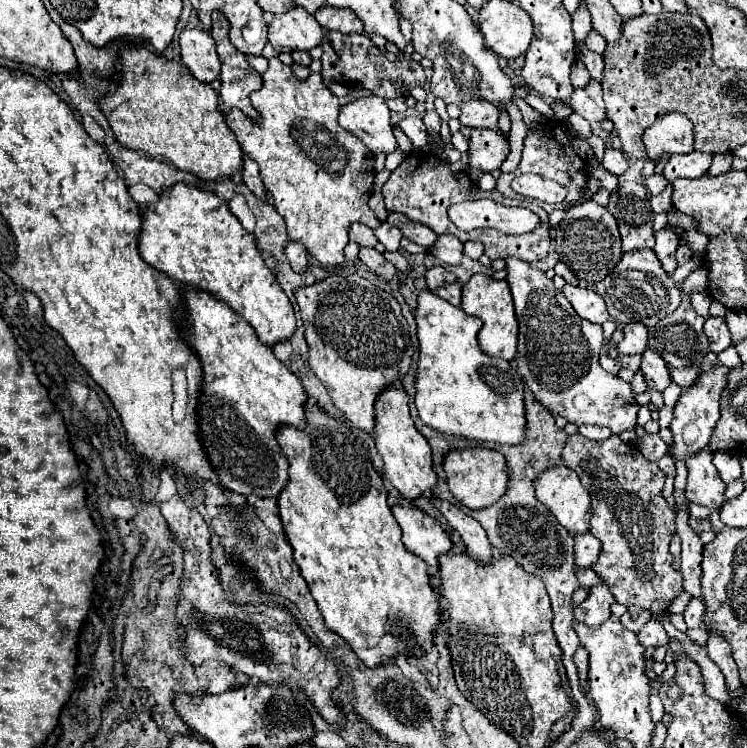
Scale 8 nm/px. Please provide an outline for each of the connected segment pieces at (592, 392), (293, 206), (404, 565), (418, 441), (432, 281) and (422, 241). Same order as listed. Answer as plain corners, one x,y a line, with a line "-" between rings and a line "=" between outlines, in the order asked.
507,259
507,273
519,321
515,363
523,381
533,391
535,401
575,425
609,427
615,435
633,429
639,405
635,403
631,385
599,365
603,345
601,325
581,319
563,291
555,289
553,281
541,269
533,269
521,259
=
279,57
269,59
269,67
261,77
263,77
263,87
257,93
249,95
251,105
261,115
261,123
255,123
245,113
233,109
227,113
227,125
235,133
241,149
251,159
257,161
263,185
273,197
273,207
287,223
289,239
303,243
307,251
323,267
335,267
345,259
343,249
347,245
347,227
351,223
359,221
371,229
379,227
379,219
367,207
367,201
371,197
371,185
375,179
373,153
359,139
355,139
355,135
343,131
337,123
339,109
361,95
369,95
369,91
367,93
357,91
347,97
335,97
331,95
331,91
327,91
327,87
323,87
319,73
313,73
309,79
301,81
293,75
291,67
279,61
=
305,411
305,419
307,427
303,429
279,425
275,431
275,439
289,461
289,483
279,493
277,505
285,537
293,547
293,559
317,601
325,625
341,635
367,667
395,659
399,653
421,655
431,647
431,629
437,627
437,611
441,611
429,583
427,565
403,547
399,525
387,505
387,489
373,469
367,445
351,427
327,411
=
385,387
375,399
375,427
373,441
383,459
385,479
407,499
413,501
423,493
431,493
437,485
437,475
433,473
431,447
427,439
415,429
409,415
409,399
403,387
=
437,265
437,267
427,269
425,279
427,279
427,287
429,287
431,291
435,291
435,289
439,289
439,287
445,287
445,285
453,283
457,277
455,277
449,269
445,269
445,267
439,267
439,265
=
389,213
387,221
389,221
391,225
395,225
395,227
399,227
401,233
403,233
403,237
411,239
413,243
417,243
417,245
421,245
421,247
425,247
425,249
427,249
427,247
433,247
435,239
437,239
435,231
431,231
429,227
425,227
425,225
421,225
421,223
409,221
409,219
407,219
405,215
401,215
401,213

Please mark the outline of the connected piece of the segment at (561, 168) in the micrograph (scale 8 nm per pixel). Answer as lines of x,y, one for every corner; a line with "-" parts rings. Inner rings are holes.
547,121
541,129
529,129
527,131
527,137
525,137
525,145
523,145
523,157
521,157
521,163
519,167
513,171
513,173
501,173
501,177
497,179
497,191
501,191
505,197
507,195
513,195
511,191
511,181
523,173
535,173
535,175
541,175
545,179
553,179
557,181
559,185
563,185
567,190
567,195
564,201
558,205
547,205
547,203
541,203
542,209
545,209
547,213
555,211
555,209
567,209
571,205
575,205
581,197
581,193
587,191
587,163
583,157
579,157
575,151
573,151
573,145
571,145
571,135
567,133
565,125
561,121

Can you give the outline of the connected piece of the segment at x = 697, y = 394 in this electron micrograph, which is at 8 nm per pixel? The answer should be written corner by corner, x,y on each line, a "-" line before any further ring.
713,365
709,371
703,371
695,385
691,385
689,389
683,391
683,395
679,397
675,411
673,411
673,421
671,421
671,433
673,433
673,457
685,461
687,457
695,455
695,451
701,451
709,439
711,439
711,431
715,429
715,423
719,421
719,397
723,393
723,389
727,387
727,373
731,371
731,367
727,365

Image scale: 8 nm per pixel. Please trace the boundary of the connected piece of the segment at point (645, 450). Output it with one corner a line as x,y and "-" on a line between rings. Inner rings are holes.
645,435
645,437
641,437
639,443
637,443
637,447
651,461
657,461
663,455
667,455
667,445
661,441
659,435

